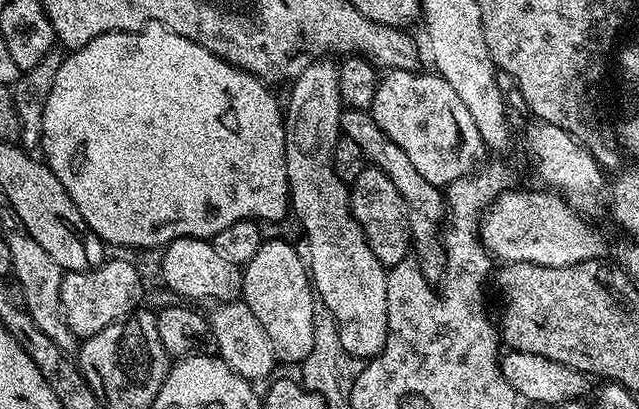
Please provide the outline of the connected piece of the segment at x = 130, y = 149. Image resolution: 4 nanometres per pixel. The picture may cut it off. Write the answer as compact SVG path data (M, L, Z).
M145 25L136 31L112 31L106 35L95 37L91 41L87 41L87 45L70 50L62 58L59 65L59 73L55 73L55 81L51 85L51 93L47 93L47 101L43 109L43 125L41 126L41 145L39 151L43 156L43 162L50 167L51 171L62 182L67 193L70 194L70 199L78 207L79 213L83 215L83 220L101 238L105 245L112 245L114 247L164 248L165 244L171 240L182 239L183 237L212 240L215 233L223 233L223 229L227 229L244 219L252 219L254 221L281 219L284 217L285 211L287 215L287 212L290 210L289 182L287 181L287 173L285 172L285 116L282 104L277 104L276 97L269 90L271 90L270 84L265 82L265 80L258 79L256 75L252 75L249 71L233 67L227 61L223 61L218 55L210 53L203 44L191 41L187 37L179 37L179 33L175 33L166 27Z

